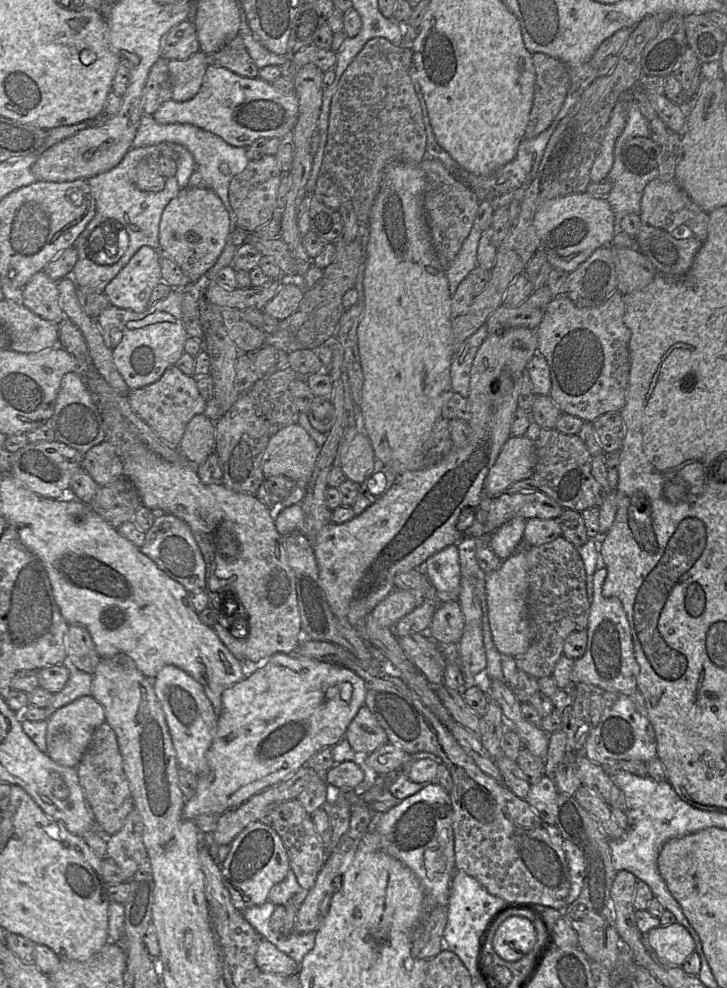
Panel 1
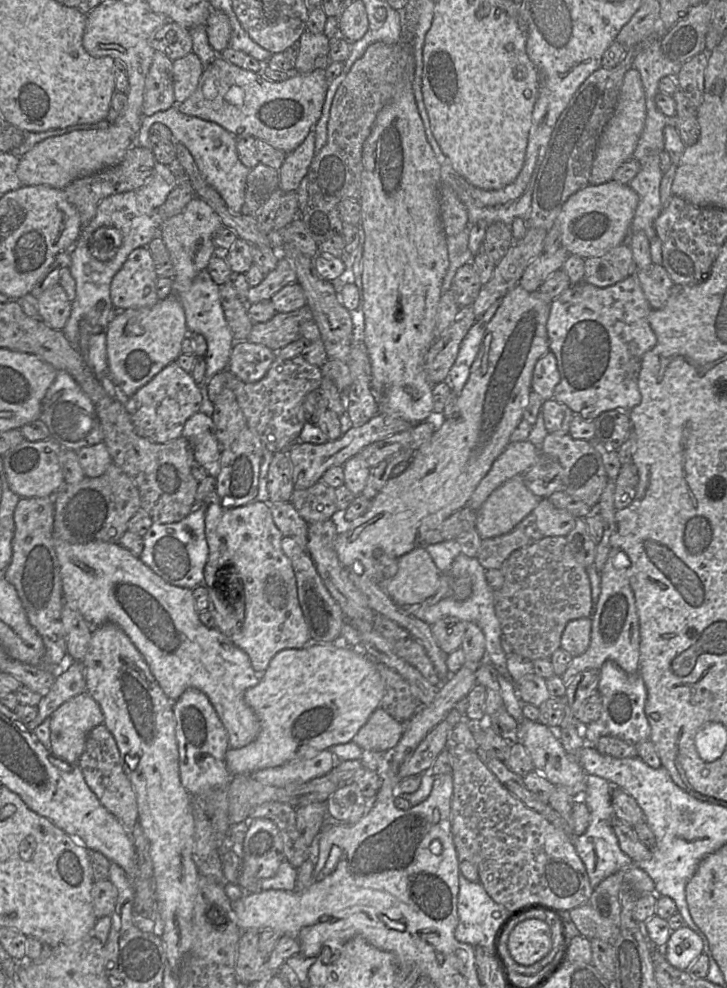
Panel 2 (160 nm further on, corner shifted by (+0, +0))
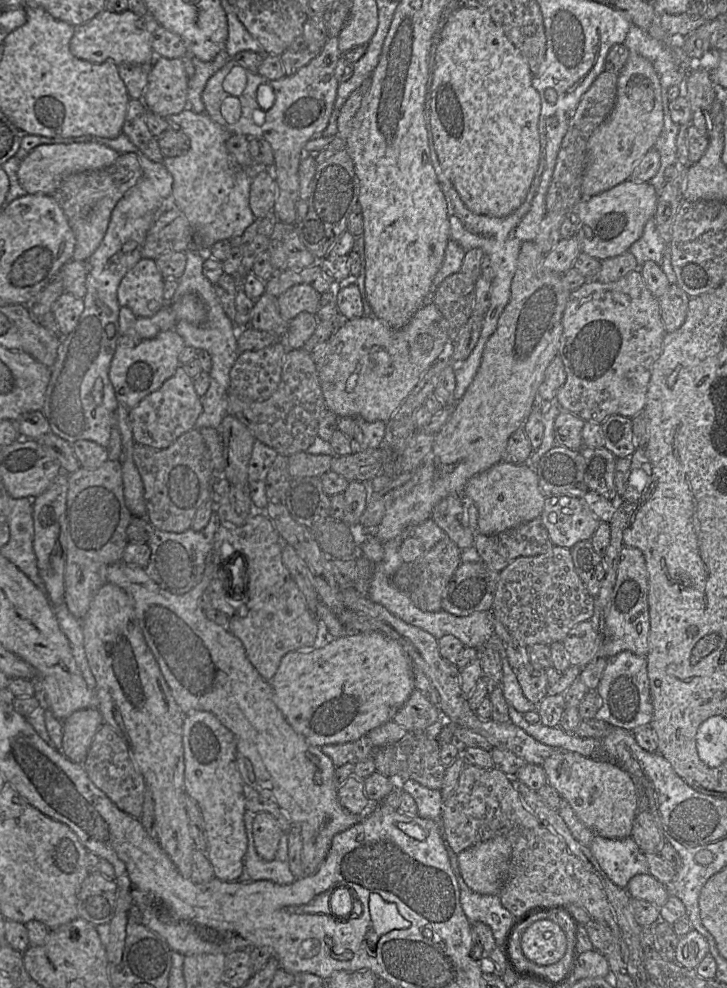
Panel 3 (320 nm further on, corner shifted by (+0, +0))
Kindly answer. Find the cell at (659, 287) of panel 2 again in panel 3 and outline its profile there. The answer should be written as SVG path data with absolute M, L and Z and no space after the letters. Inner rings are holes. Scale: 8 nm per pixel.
M671 284L657 299L666 333L678 330L684 323L690 297L677 284Z

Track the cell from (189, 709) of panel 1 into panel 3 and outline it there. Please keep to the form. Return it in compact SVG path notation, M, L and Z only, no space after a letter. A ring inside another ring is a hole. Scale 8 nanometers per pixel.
M195 711L184 717L183 749L185 791L202 813L207 834L207 855L215 877L223 881L239 880L248 847L244 823L247 786L237 766L235 736L214 714Z

